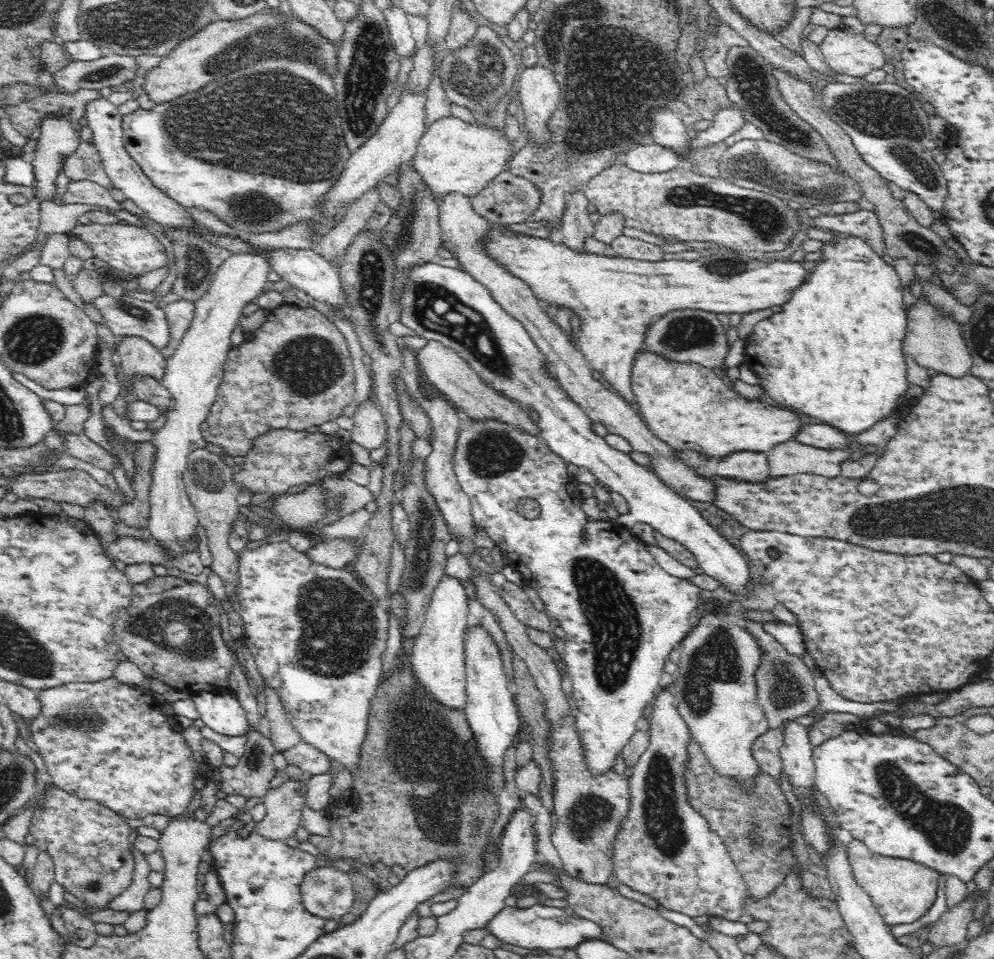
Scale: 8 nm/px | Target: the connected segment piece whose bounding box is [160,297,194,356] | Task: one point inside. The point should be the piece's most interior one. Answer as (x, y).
(179, 312)

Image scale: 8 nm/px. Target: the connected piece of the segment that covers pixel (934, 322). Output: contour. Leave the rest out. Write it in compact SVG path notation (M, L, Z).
M923 297L916 301L906 313L907 331L903 338L904 353L914 358L919 365L933 368L937 372L954 377L969 374L971 355L958 333L958 323L954 319L930 306Z

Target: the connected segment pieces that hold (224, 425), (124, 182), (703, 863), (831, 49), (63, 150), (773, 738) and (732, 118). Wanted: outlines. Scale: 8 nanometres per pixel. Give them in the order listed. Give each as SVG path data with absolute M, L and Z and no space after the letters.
M283 303L266 309L266 321L256 329L252 340L230 348L216 386L215 400L204 416L206 428L200 433L206 442L221 446L234 457L244 455L256 437L272 429L305 430L325 421L334 421L341 407L351 402L354 391L354 368L346 339L324 314L313 307Z
M103 97L93 98L86 104L85 117L87 128L92 130L92 144L96 148L100 165L108 175L111 184L124 192L124 196L132 200L136 206L144 210L145 214L155 222L184 226L184 211L176 205L176 201L162 192L140 168L140 165L130 156L123 144L122 127L120 127L120 113L117 106L112 105Z
M662 690L655 696L650 722L652 728L644 732L646 746L638 754L635 764L625 772L628 810L626 816L612 828L612 874L619 883L654 898L662 908L676 910L691 917L722 916L726 920L738 921L747 901L744 881L732 863L722 837L712 830L704 815L692 806L687 795L685 772L689 758L688 729L672 705L670 691Z
M845 26L828 30L818 46L825 64L841 75L861 78L885 64L884 55L876 43Z
M67 118L46 119L40 126L42 134L31 162L37 182L34 191L38 198L49 200L55 192L55 177L57 171L62 169L62 158L75 148L80 134L75 134Z
M784 725L768 726L760 736L756 736L750 750L753 758L759 765L760 772L768 775L774 784L780 782L781 761L778 756L778 748L782 744Z
M722 109L710 115L712 125L703 132L698 132L698 138L691 140L692 145L704 146L709 142L725 140L733 131L741 128L744 118L738 113L738 109Z

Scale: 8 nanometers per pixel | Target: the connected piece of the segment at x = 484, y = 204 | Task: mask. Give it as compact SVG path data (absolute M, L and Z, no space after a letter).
M503 171L490 178L478 194L466 197L478 216L501 227L528 221L524 212L528 212L536 202L536 187L528 179Z

